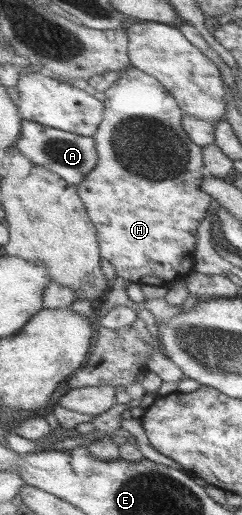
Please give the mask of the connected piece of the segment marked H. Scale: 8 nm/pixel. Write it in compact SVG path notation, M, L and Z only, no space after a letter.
M137 68L125 69L120 72L120 77L103 92L105 100L103 104L102 120L93 134L95 140L95 149L97 154L97 163L89 174L77 185L77 194L83 200L86 215L93 222L95 230L97 230L97 242L99 244L99 252L101 258L109 260L116 270L116 276L121 277L124 281L130 280L135 284L151 284L151 286L169 286L178 278L186 276L194 268L194 255L197 237L197 227L200 222L209 216L210 212L215 208L214 199L206 192L203 192L201 183L203 182L203 163L202 149L197 144L193 144L183 130L181 120L183 120L183 111L179 108L177 101L173 95L153 76L137 70Z

